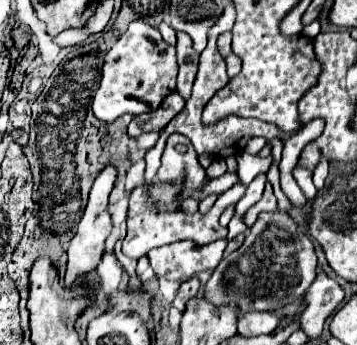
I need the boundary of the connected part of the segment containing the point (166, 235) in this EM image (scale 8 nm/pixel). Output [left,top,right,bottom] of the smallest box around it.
[123,177,245,259]

